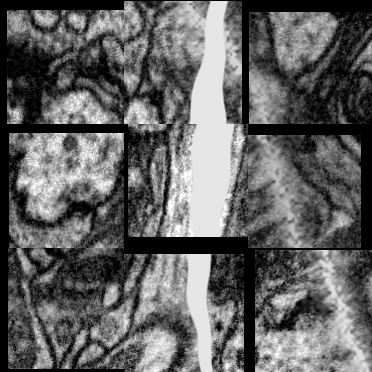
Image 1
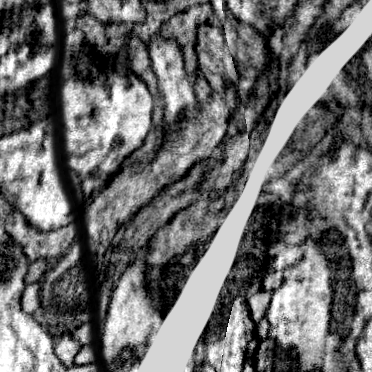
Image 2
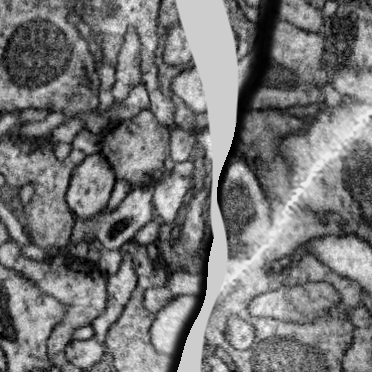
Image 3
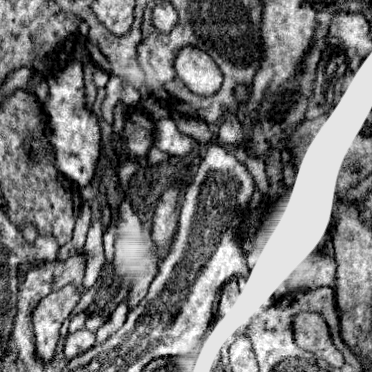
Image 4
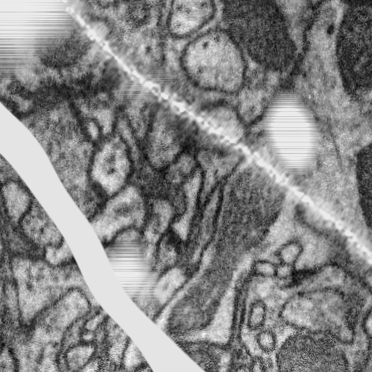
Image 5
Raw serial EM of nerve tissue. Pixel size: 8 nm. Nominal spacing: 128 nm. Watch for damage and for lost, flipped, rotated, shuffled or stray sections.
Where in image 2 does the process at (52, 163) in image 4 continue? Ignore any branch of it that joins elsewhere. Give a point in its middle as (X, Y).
(55, 244)

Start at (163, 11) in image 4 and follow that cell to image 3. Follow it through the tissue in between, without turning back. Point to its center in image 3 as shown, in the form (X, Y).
(180, 45)

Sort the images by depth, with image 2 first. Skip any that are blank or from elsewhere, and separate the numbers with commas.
2, 1, 4, 5, 3

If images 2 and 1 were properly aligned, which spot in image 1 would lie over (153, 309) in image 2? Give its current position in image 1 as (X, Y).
(170, 315)

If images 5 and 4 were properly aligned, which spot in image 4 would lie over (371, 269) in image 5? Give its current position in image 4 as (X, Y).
(358, 291)

